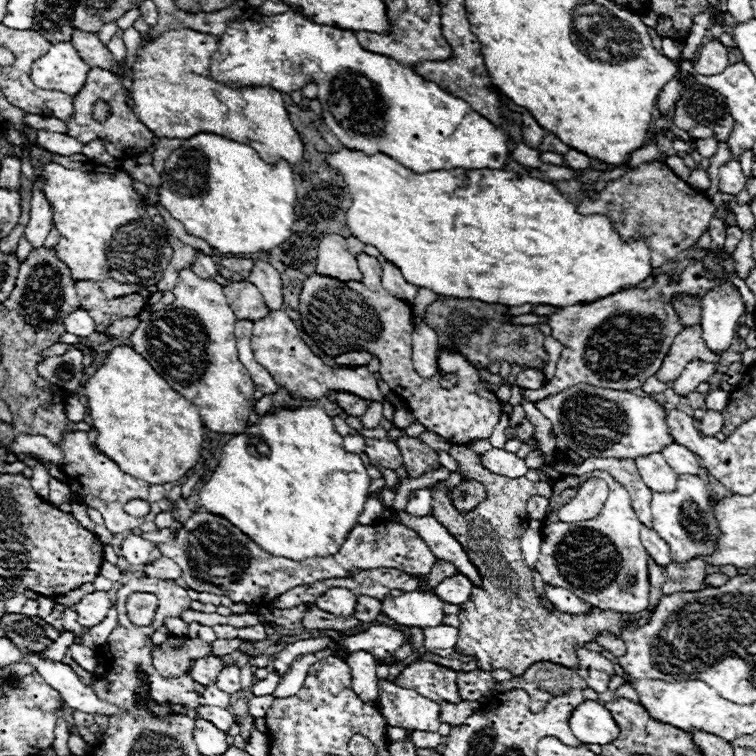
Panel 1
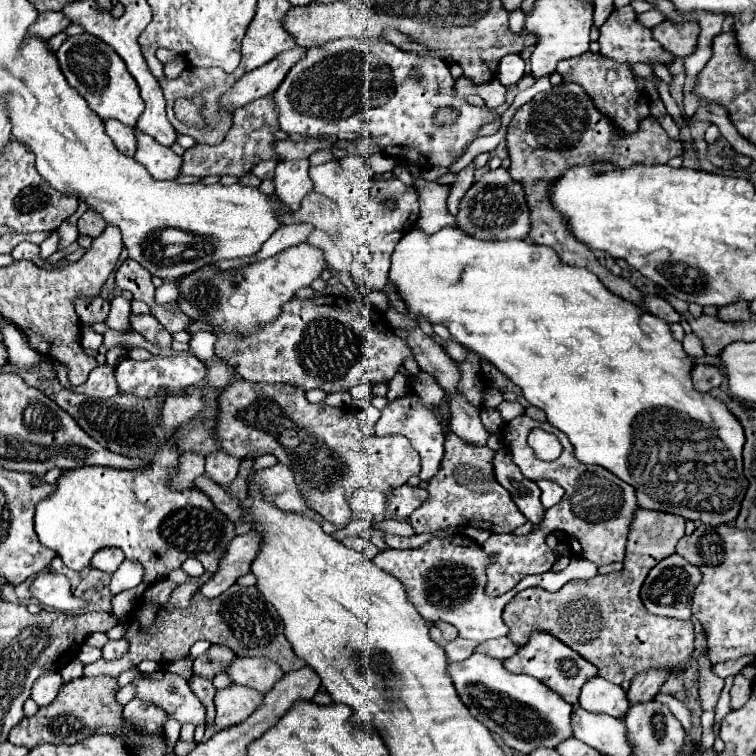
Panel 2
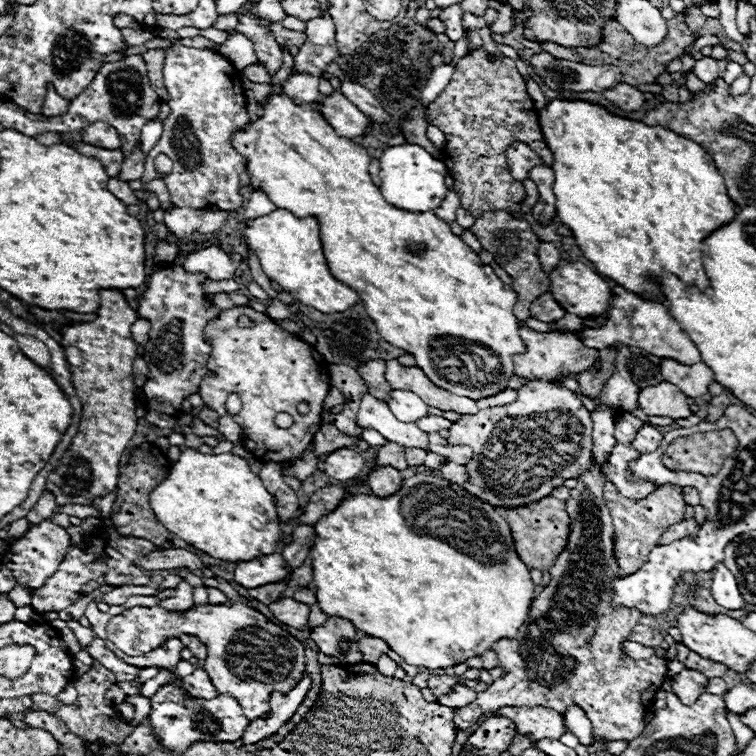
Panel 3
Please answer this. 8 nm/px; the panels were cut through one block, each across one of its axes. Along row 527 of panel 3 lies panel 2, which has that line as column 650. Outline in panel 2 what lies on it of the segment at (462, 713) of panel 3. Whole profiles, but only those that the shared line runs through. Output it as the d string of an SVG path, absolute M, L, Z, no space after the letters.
M672 554L670 558L664 558L650 570L648 578L642 584L640 598L650 614L686 620L686 618L690 618L690 600L692 600L692 592L698 586L698 582L700 582L700 570L696 566L688 564L682 556Z

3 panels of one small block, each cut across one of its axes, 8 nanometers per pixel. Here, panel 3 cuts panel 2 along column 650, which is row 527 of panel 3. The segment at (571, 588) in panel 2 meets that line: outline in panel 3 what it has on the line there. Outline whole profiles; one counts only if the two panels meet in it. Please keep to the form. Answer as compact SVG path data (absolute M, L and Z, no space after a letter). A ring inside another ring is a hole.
M608 482L604 486L604 498L608 502L608 510L614 520L614 534L616 534L614 536L614 554L616 554L618 566L620 566L620 576L628 576L628 574L640 570L640 566L648 560L648 554L652 552L652 548L656 548L662 532L668 526L684 520L686 504L684 504L680 486L664 486L662 490L654 490L644 500L630 500L630 498L624 498L612 482ZM546 496L538 502L528 504L528 506L498 508L498 512L510 524L514 544L516 544L516 552L524 560L524 564L528 568L540 568L542 572L550 570L556 556L564 550L564 544L568 540L568 530L570 528L568 528L568 514L566 514L564 502L554 498L554 496Z

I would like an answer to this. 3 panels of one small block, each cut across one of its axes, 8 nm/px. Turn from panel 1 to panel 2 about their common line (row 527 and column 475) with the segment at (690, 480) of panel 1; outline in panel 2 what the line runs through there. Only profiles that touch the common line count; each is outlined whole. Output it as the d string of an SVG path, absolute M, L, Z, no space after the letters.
M474 652L468 660L450 662L448 676L460 696L468 706L470 714L480 720L492 734L500 736L502 742L522 754L532 752L532 748L556 748L560 740L572 736L570 714L572 704L562 700L548 686L526 674L512 674L504 670L502 660L488 658Z

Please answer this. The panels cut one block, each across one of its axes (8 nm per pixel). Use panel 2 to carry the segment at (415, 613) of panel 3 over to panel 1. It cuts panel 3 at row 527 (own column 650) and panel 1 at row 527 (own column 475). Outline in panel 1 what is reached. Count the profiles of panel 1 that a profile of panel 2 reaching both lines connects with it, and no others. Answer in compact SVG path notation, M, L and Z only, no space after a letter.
M280 408L260 416L256 424L246 428L244 436L234 436L224 446L218 468L200 490L200 506L232 522L264 552L290 560L306 560L338 552L364 510L368 486L366 466L358 454L344 450L342 436L334 430L332 418L322 408Z

